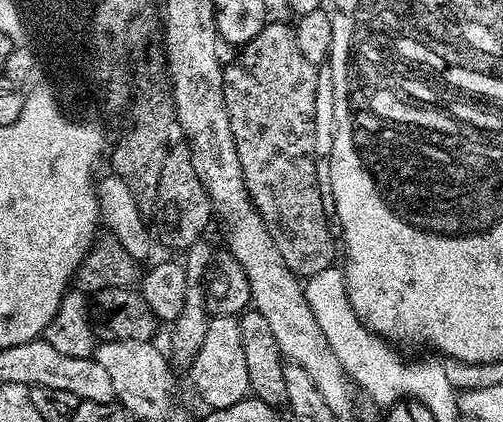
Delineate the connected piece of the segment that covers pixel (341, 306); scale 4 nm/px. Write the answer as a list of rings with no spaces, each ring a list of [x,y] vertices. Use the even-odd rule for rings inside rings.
[[[332,265],[314,277],[307,279],[304,295],[314,312],[314,316],[320,314],[316,323],[322,328],[322,332],[328,330],[328,343],[330,348],[338,356],[338,360],[344,365],[348,377],[358,380],[376,398],[381,398],[384,404],[391,404],[397,400],[412,400],[412,370],[408,370],[408,360],[405,355],[399,354],[393,343],[379,338],[378,335],[366,329],[358,320],[356,313],[352,311],[352,305],[348,303],[348,295],[344,293],[344,272],[339,265]],[[324,298],[332,298],[332,310],[340,314],[336,322],[332,318],[324,318]]]

